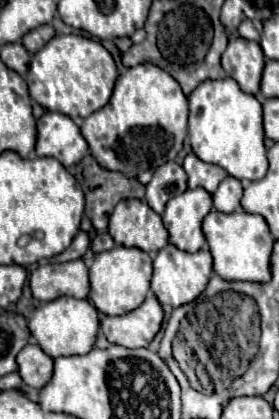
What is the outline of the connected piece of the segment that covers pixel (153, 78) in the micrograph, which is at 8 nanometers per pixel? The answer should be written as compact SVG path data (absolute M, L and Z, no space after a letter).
M150 62L138 64L116 80L110 102L84 118L82 134L98 164L126 172L126 176L136 176L142 170L174 160L182 150L182 142L188 134L188 98L166 70Z

